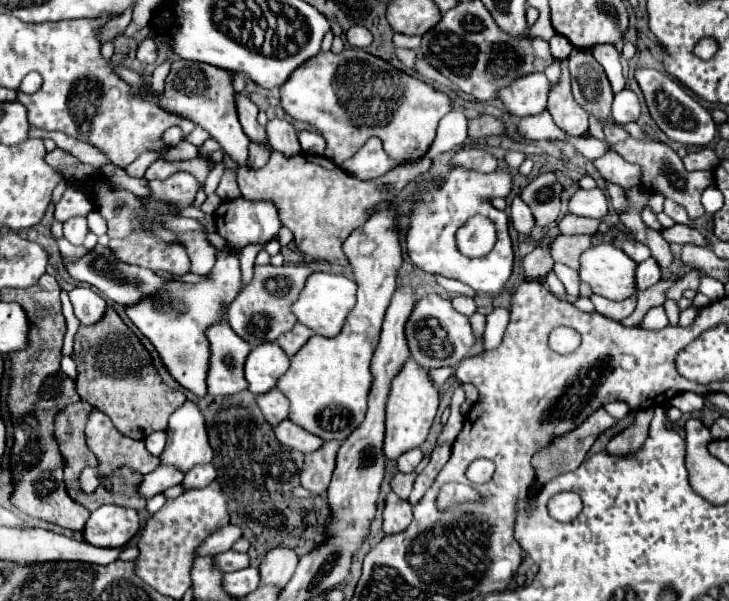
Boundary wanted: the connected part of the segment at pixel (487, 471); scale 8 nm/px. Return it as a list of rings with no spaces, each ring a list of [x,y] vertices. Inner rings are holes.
[[[477,459],[466,471],[467,479],[473,484],[485,484],[493,476],[495,465],[488,459]]]

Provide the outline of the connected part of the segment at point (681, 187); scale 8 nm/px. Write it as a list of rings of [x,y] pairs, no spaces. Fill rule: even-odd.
[[[629,138],[625,142],[615,144],[615,152],[621,154],[625,160],[635,162],[643,168],[643,186],[649,190],[657,190],[661,192],[665,198],[675,200],[677,204],[681,204],[685,208],[685,212],[689,214],[689,218],[699,218],[703,216],[703,206],[701,206],[701,192],[713,184],[713,172],[687,172],[683,168],[681,158],[677,156],[677,152],[673,148],[669,148],[663,142],[639,142],[635,138]]]

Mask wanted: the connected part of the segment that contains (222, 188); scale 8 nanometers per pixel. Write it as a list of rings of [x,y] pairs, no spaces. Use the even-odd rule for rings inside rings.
[[[231,166],[225,170],[219,186],[217,186],[217,194],[219,198],[225,202],[225,200],[233,200],[233,198],[239,198],[241,192],[239,192],[239,184],[237,184],[237,168]]]

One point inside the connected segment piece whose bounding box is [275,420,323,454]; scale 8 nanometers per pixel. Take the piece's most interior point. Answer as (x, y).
(287, 433)

